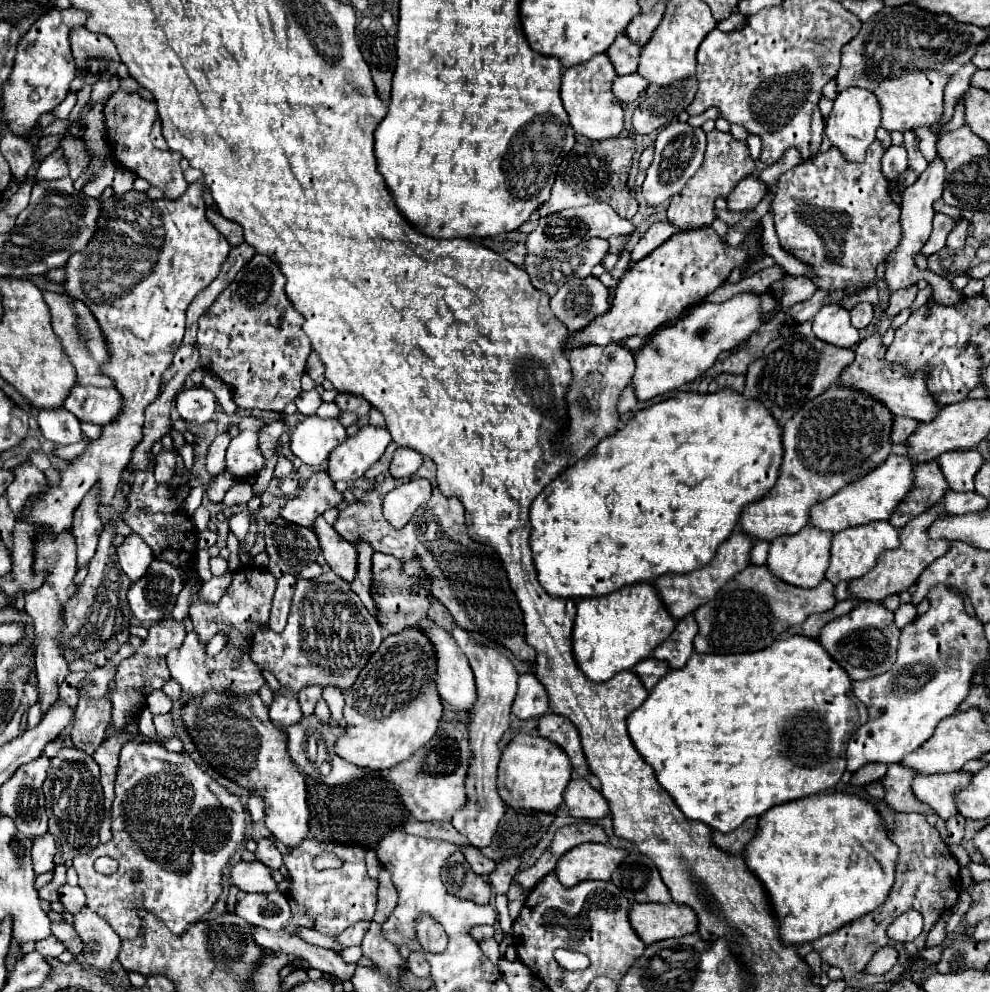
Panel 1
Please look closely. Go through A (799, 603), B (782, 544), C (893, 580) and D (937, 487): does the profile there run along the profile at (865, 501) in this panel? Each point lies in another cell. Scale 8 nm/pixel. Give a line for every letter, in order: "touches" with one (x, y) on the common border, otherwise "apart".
A: apart
B: touches (820, 529)
C: apart
D: touches (905, 494)

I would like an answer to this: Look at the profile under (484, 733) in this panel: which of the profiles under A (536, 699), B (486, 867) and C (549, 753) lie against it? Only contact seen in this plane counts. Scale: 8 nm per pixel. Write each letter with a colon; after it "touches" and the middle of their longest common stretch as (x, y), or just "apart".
A: touches (515, 695)
B: touches (475, 847)
C: touches (496, 782)

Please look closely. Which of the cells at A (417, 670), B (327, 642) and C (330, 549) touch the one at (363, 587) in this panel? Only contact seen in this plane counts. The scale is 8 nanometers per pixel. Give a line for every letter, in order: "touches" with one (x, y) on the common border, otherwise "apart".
A: apart
B: touches (359, 599)
C: touches (356, 561)

